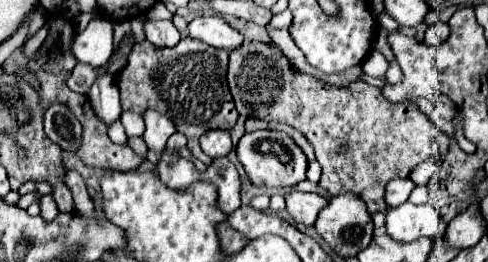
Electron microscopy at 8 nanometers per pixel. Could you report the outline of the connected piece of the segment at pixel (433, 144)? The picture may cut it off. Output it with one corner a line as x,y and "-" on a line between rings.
243,41
229,53
229,91
237,113
263,121
279,121
301,131
313,145
323,167
319,185
333,197
341,193
359,195
369,213
385,211
385,185
393,177
407,179
411,169
425,159
445,159
449,137
445,137
415,103
389,103
379,87
353,81
347,87
331,87
293,69
275,45

